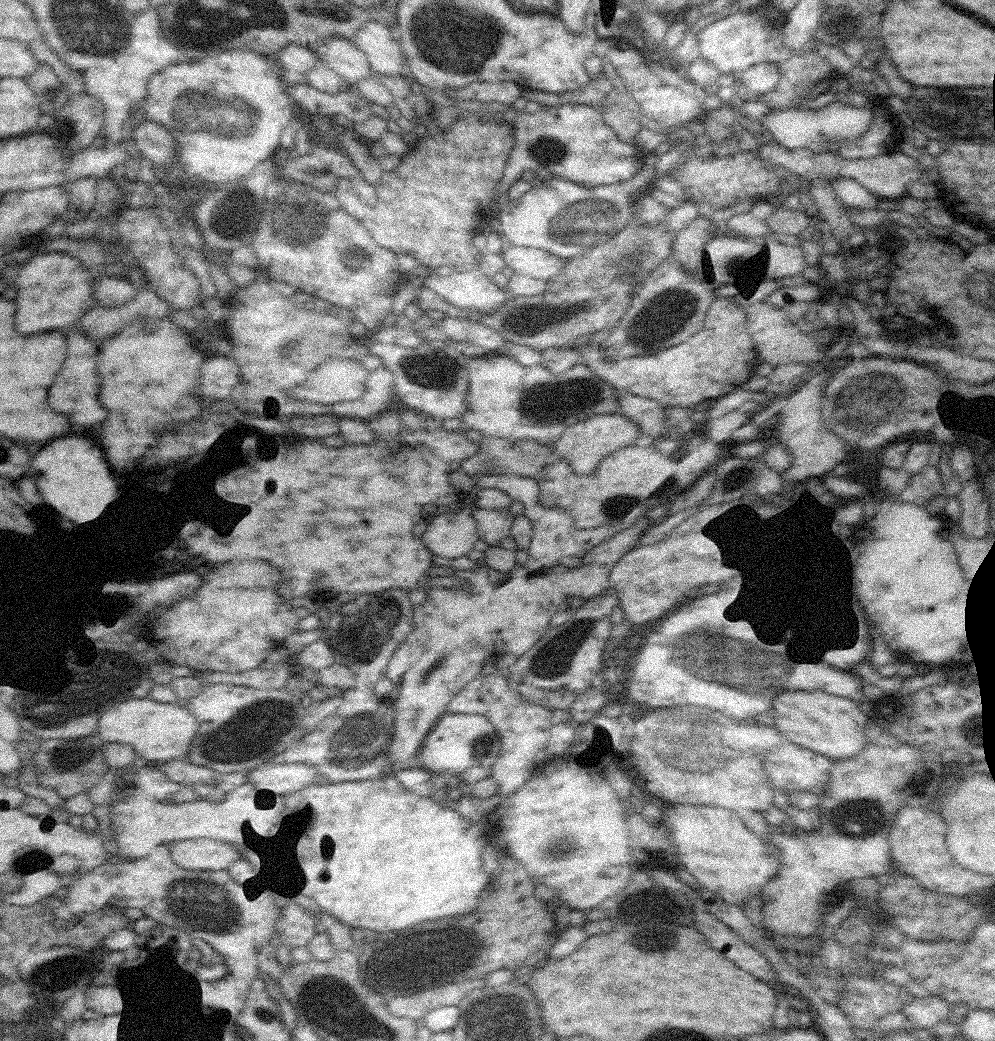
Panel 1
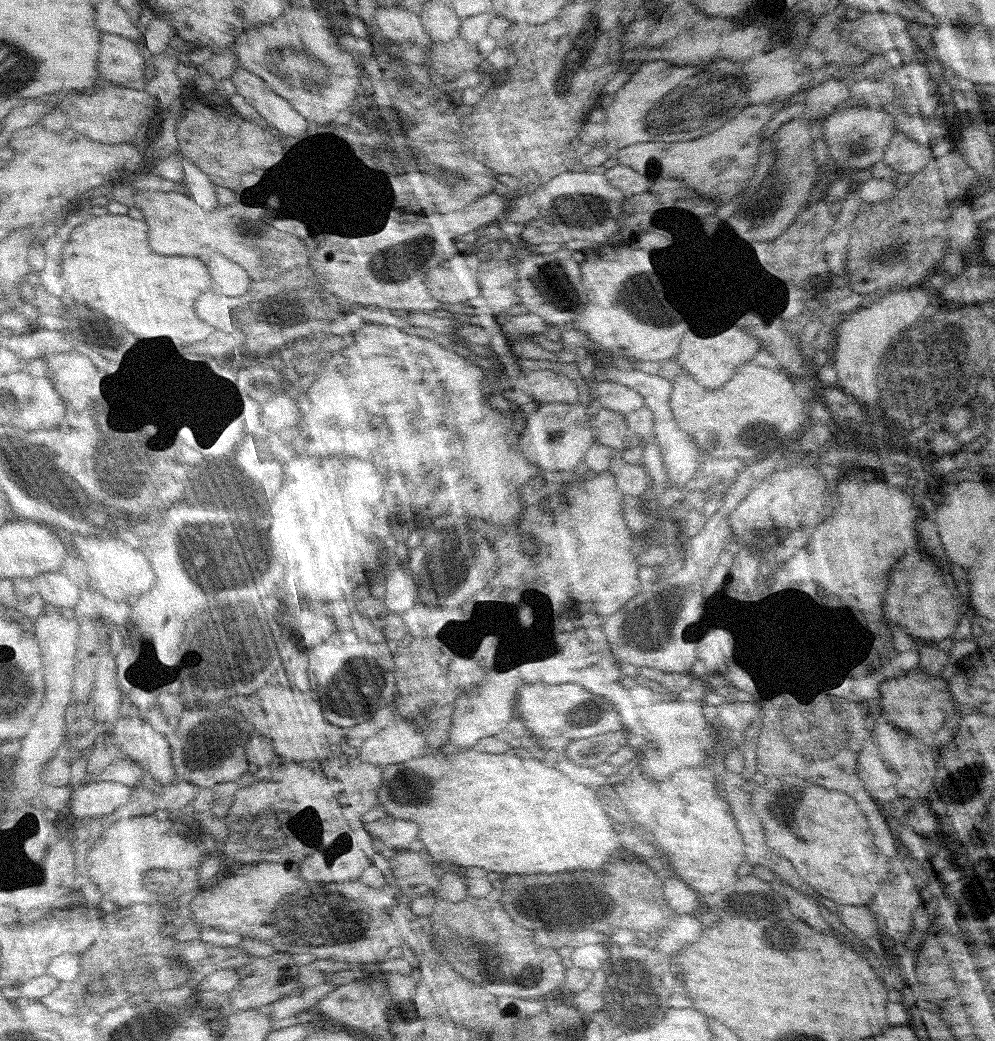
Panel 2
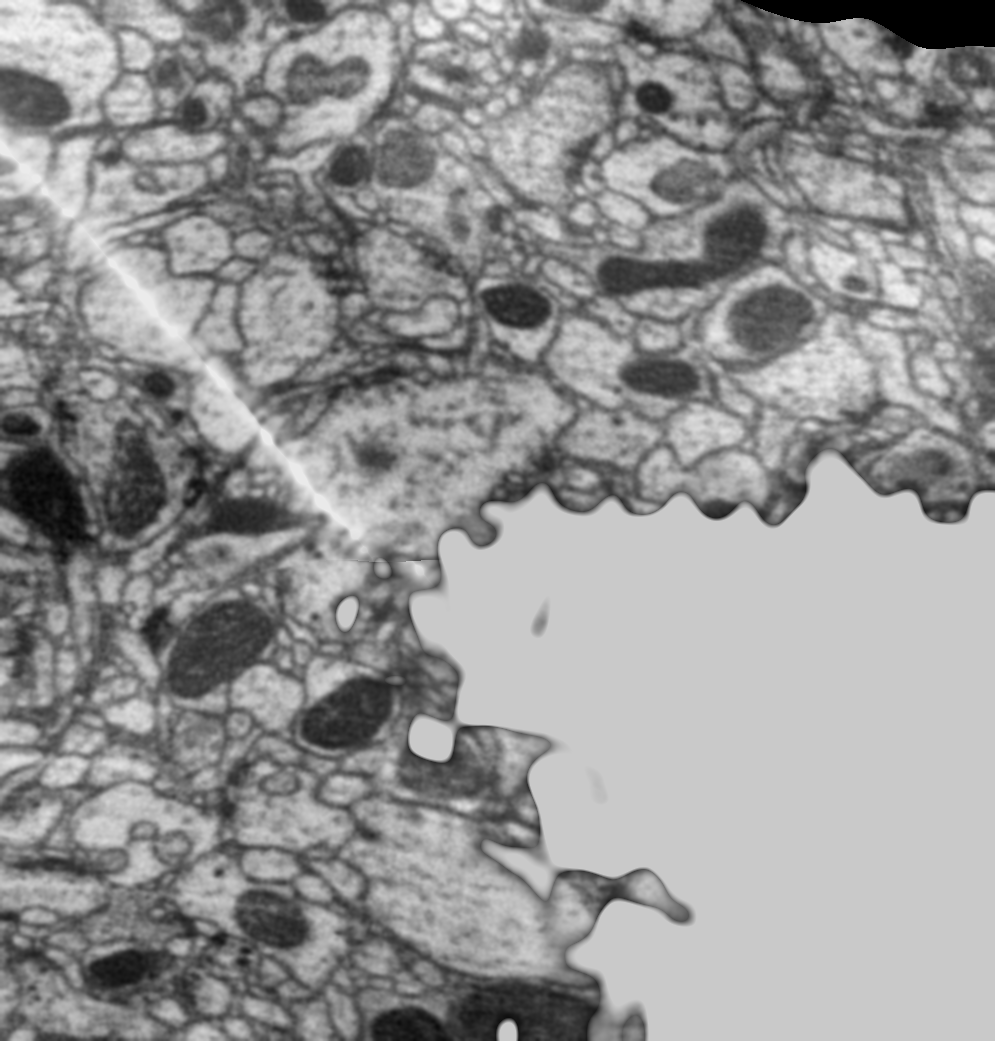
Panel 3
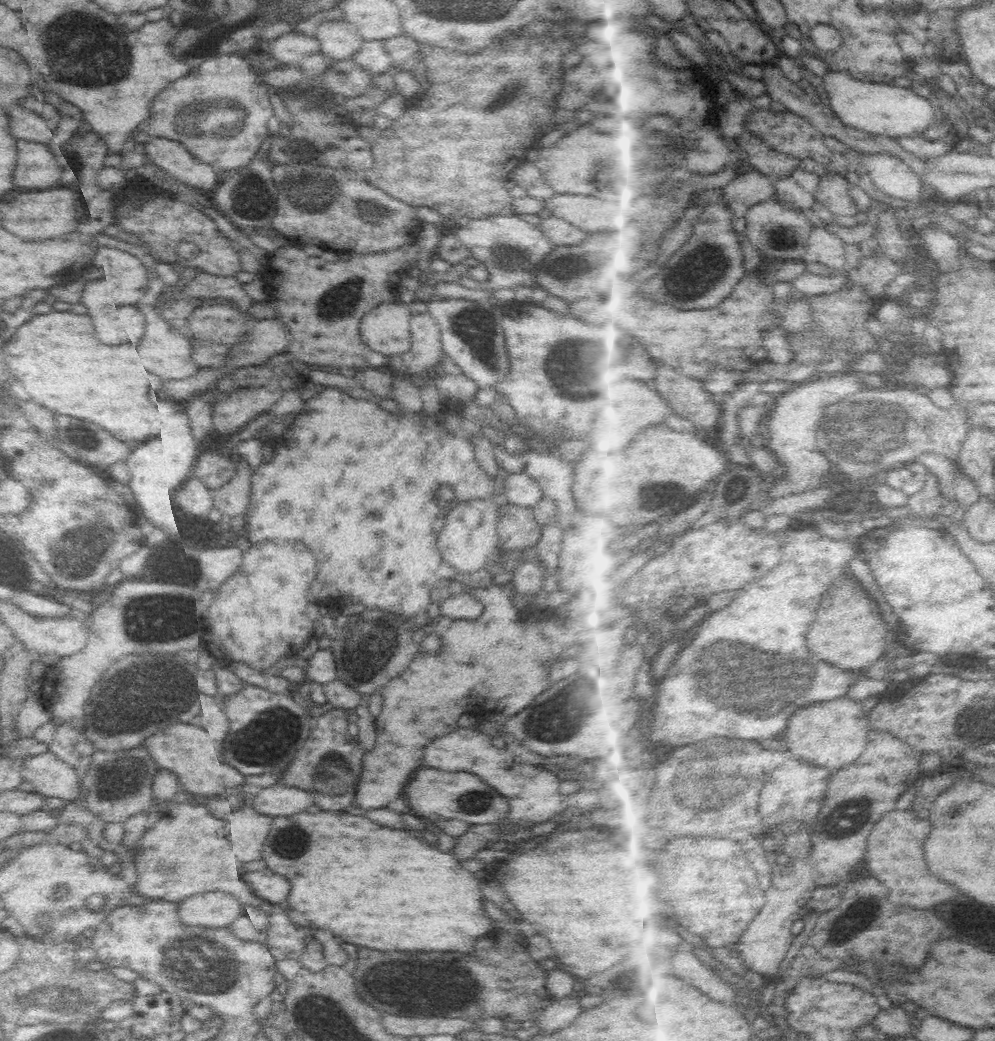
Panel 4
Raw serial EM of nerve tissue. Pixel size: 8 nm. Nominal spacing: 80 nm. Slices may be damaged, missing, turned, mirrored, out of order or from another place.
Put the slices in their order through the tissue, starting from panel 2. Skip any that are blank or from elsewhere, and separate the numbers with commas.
2, 4, 1, 3

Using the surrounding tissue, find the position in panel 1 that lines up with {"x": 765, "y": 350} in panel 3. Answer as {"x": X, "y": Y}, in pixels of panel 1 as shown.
{"x": 659, "y": 351}

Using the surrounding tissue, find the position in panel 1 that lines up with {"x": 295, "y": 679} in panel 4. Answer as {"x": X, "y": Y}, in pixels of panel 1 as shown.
{"x": 286, "y": 671}

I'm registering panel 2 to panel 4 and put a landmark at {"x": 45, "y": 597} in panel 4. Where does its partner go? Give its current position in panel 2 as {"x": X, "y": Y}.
{"x": 101, "y": 523}

